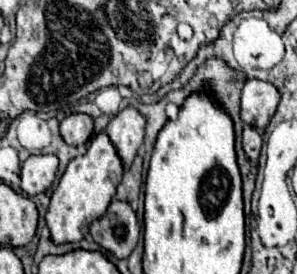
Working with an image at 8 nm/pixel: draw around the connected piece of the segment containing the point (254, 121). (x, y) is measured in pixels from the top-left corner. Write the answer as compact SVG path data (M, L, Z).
M246 80L240 100L240 118L244 124L262 132L274 116L278 102L280 94L276 86L264 80Z

